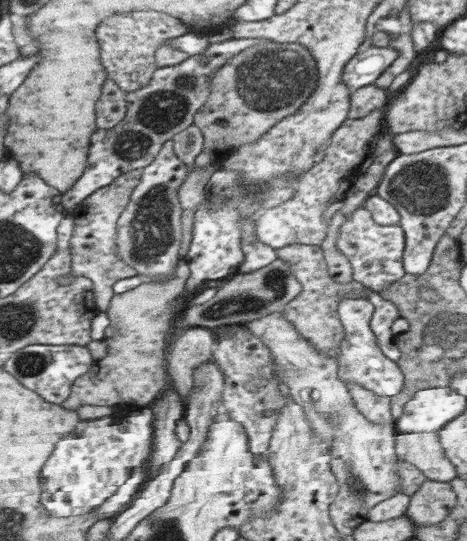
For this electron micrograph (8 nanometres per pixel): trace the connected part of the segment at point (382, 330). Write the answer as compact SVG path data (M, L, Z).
M372 293L368 297L370 303L374 303L374 319L372 319L372 329L374 335L378 339L378 345L382 349L382 353L392 359L398 361L400 359L400 349L394 345L394 335L390 333L390 325L400 317L398 307L392 301L382 299L378 293Z

